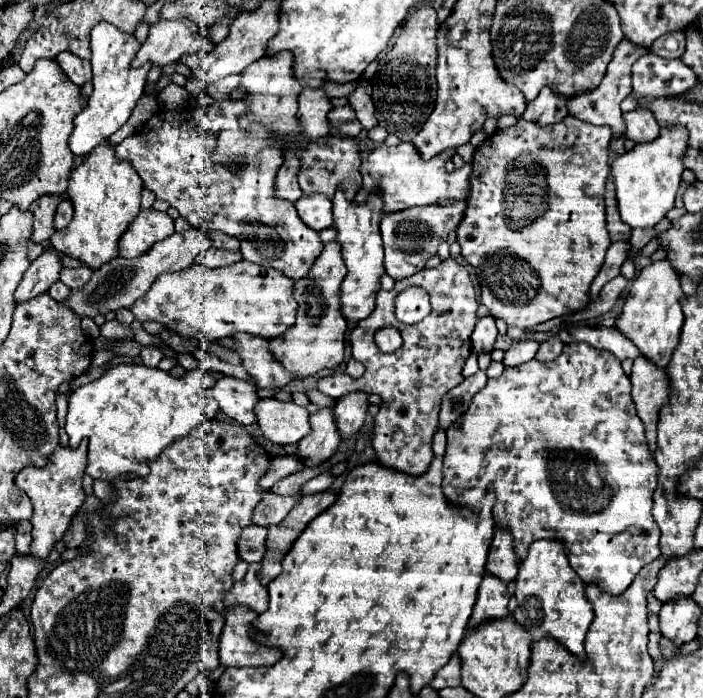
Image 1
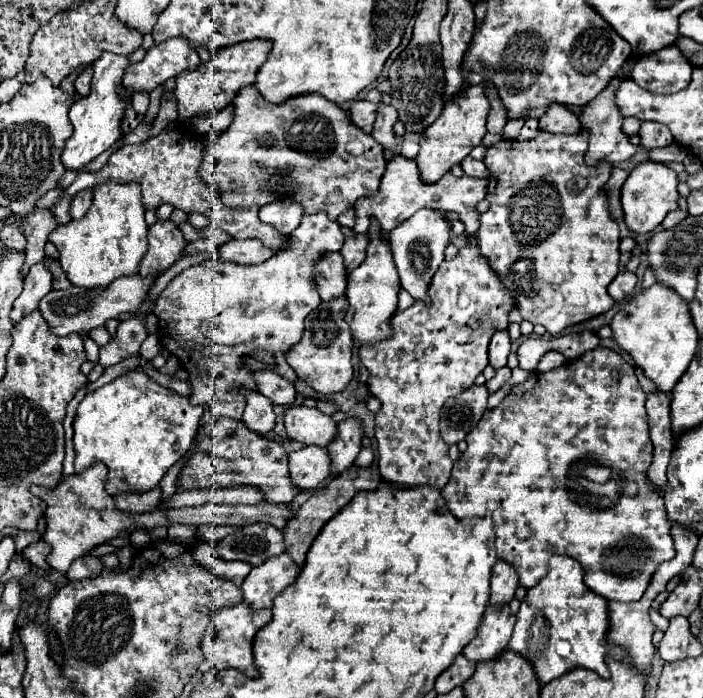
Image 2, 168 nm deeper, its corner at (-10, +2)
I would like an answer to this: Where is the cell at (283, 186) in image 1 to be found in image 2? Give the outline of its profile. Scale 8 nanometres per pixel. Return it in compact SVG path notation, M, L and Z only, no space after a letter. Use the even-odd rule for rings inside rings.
M276 200L260 208L260 218L282 234L290 234L300 224L302 214L304 208L298 200Z

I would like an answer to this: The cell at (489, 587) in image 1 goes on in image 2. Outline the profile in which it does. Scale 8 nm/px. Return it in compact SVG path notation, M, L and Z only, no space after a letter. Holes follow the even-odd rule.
M488 604L476 638L464 648L462 654L474 664L500 656L500 652L510 642L514 622L516 622L516 616L508 608L508 604L504 606Z

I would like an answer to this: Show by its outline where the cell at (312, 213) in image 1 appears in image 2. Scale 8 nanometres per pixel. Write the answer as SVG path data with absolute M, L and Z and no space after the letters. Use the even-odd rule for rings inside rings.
M326 212L304 214L300 226L292 232L294 244L270 260L254 266L240 266L222 260L206 260L182 270L158 296L154 316L158 318L160 344L180 358L182 368L190 374L194 394L192 404L208 404L214 416L242 418L244 400L234 388L248 386L256 390L252 372L244 370L244 356L254 348L286 352L302 338L304 318L320 304L314 288L312 266L316 256L342 248L340 224L332 222ZM212 344L222 346L226 360L202 360Z

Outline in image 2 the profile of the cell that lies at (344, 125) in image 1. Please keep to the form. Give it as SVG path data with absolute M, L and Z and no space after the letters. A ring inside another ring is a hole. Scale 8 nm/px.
M356 100L356 102L352 102L350 118L352 118L352 122L354 122L360 130L364 130L366 134L372 132L374 116L376 116L376 104L366 102L366 100Z

